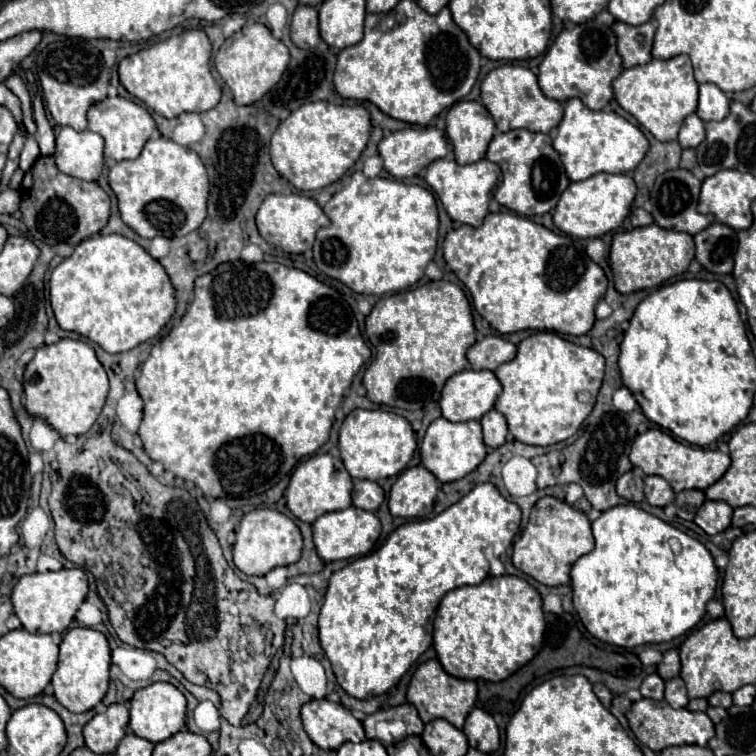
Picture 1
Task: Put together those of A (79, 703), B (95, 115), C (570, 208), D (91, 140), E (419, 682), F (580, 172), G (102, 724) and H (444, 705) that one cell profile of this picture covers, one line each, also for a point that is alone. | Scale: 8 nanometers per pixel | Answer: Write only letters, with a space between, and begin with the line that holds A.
A
B
C
D
E H
F
G

